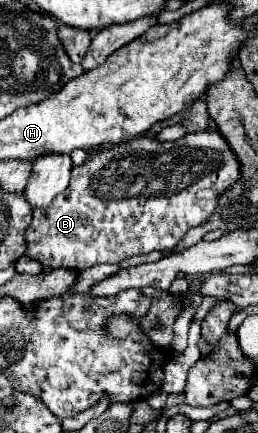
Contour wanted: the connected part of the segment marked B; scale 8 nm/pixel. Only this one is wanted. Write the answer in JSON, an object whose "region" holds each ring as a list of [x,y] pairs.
{"region":[[[215,127],[171,143],[161,143],[155,137],[137,137],[107,147],[101,153],[93,153],[85,165],[73,167],[67,191],[57,195],[47,211],[33,211],[33,221],[27,229],[27,255],[41,261],[43,267],[81,271],[97,263],[121,263],[133,255],[167,251],[175,247],[191,227],[211,217],[219,195],[239,177],[239,163]]]}

